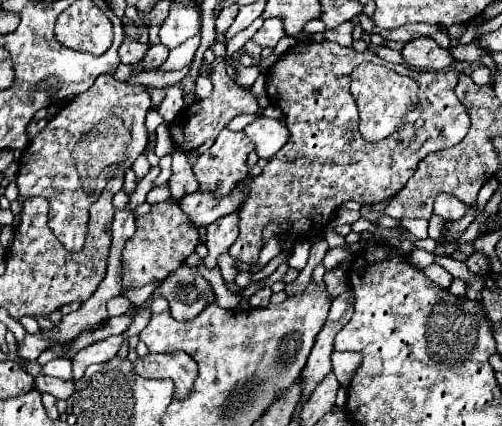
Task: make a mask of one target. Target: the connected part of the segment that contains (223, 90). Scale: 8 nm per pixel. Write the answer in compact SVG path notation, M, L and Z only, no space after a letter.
M218 61L210 73L214 91L208 99L196 101L190 107L186 107L186 111L182 111L182 115L178 115L178 119L174 119L174 123L170 123L170 133L172 133L172 141L176 147L180 147L182 151L192 151L198 149L206 139L216 137L218 131L222 131L230 119L234 119L236 115L246 115L246 113L258 113L258 103L254 101L254 97L250 93L246 93L244 89L238 89L238 85L228 77L226 73L226 63Z

